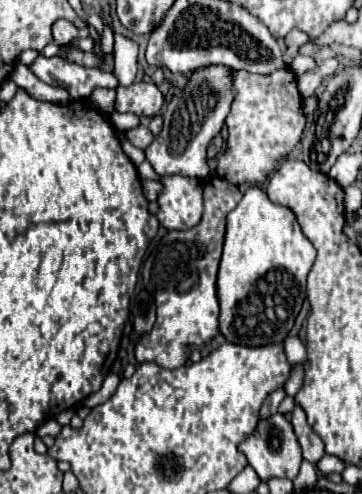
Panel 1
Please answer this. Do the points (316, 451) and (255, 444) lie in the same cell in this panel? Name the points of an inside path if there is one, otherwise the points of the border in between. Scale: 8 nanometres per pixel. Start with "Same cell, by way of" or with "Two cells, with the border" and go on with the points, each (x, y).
Two cells, with the border (289, 417), (292, 422), (292, 427), (296, 439), (298, 440), (298, 443), (301, 447), (301, 456), (303, 457), (303, 460)

